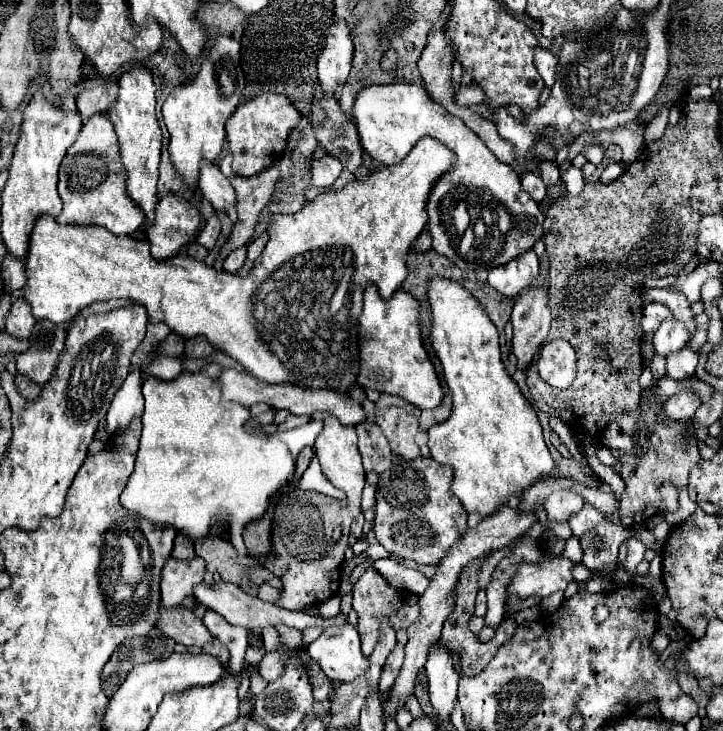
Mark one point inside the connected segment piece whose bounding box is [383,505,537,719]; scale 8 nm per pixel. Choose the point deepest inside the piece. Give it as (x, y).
(498, 530)

